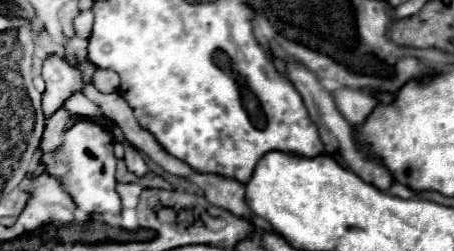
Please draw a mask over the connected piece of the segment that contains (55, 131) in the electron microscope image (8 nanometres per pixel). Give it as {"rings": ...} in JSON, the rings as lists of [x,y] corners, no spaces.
{"rings":[[[57,110],[49,120],[47,128],[41,140],[43,146],[43,158],[41,162],[47,166],[47,172],[51,176],[57,174],[57,168],[65,168],[65,174],[61,176],[63,186],[73,196],[75,204],[85,210],[91,216],[103,216],[103,214],[119,214],[121,212],[121,198],[115,192],[115,154],[113,154],[113,138],[107,134],[107,130],[95,122],[81,120],[69,130],[65,130],[67,120],[71,114],[67,110]]]}

